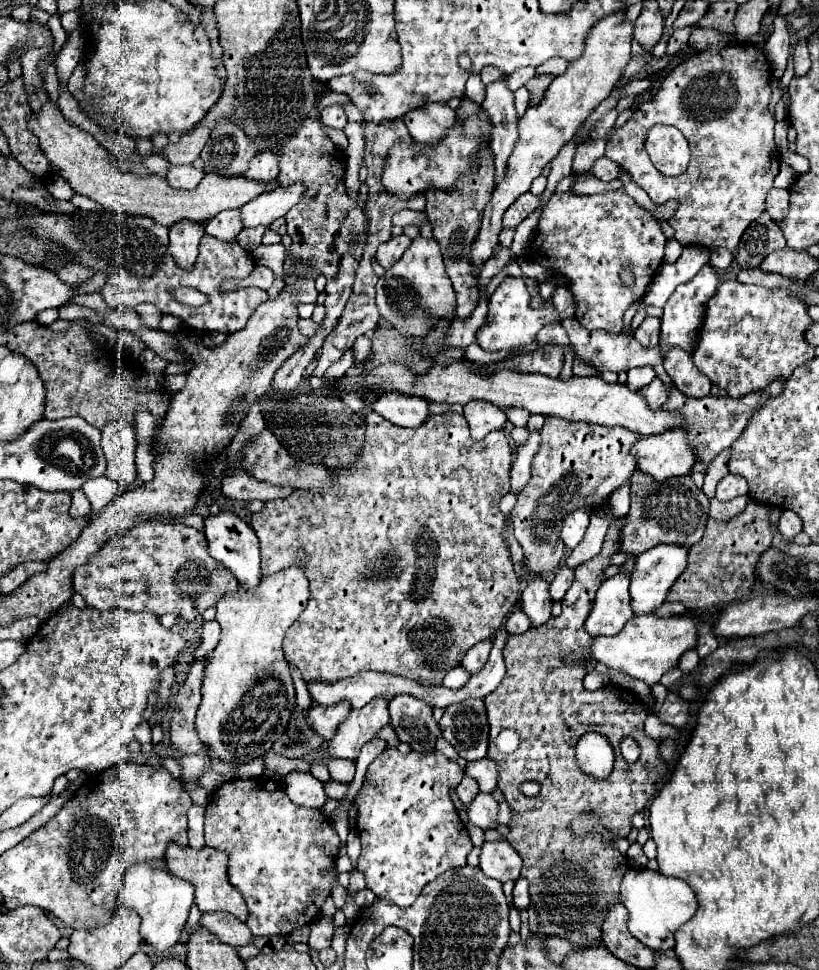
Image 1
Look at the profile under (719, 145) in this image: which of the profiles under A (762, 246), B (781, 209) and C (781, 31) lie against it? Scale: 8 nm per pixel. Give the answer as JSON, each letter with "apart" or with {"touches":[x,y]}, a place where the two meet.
{"A":{"touches":[745,229]},"B":{"touches":[766,197]},"C":{"touches":[768,62]}}

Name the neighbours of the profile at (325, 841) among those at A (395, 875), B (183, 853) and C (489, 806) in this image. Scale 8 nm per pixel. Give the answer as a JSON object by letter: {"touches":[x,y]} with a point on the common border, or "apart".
{"A":"apart","B":{"touches":[229,879]},"C":"apart"}

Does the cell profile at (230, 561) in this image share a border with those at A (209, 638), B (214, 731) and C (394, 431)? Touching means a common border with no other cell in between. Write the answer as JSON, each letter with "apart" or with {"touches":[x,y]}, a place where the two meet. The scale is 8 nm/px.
{"A":"apart","B":{"touches":[253,586]},"C":{"touches":[258,546]}}

